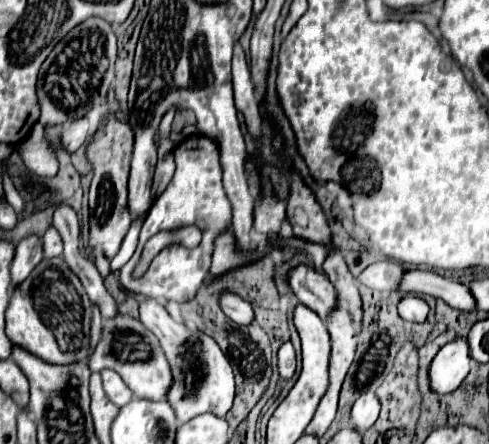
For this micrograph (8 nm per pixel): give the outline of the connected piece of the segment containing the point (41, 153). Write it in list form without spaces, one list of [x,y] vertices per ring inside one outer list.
[[[34,124],[30,136],[16,148],[22,158],[24,158],[24,164],[40,174],[40,176],[56,176],[58,172],[58,162],[56,162],[56,156],[50,148],[50,144],[44,140],[44,128],[40,124]]]

